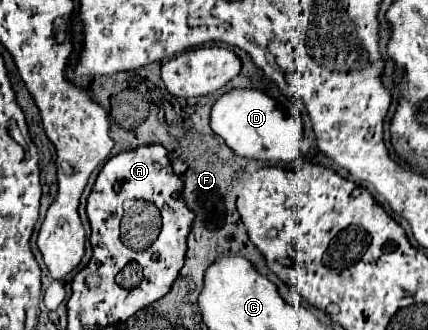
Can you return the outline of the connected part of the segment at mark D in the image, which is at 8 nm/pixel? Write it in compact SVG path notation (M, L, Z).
M236 88L222 94L212 106L212 130L224 138L234 154L254 160L292 162L300 158L302 118L284 114L276 100L256 88Z

